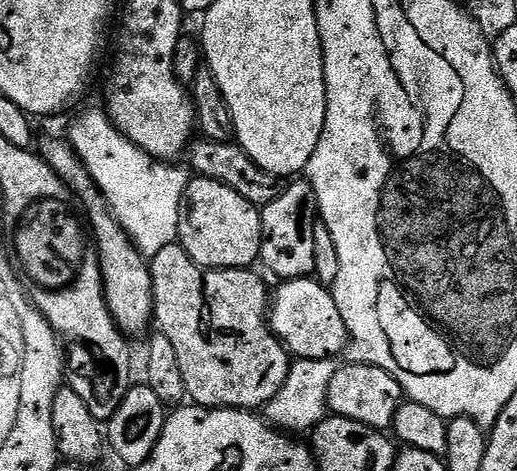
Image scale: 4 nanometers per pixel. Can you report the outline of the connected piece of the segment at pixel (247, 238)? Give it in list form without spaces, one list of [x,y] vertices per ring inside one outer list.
[[[205,176],[189,179],[180,210],[178,243],[201,268],[247,268],[260,259],[261,209],[242,194]]]

